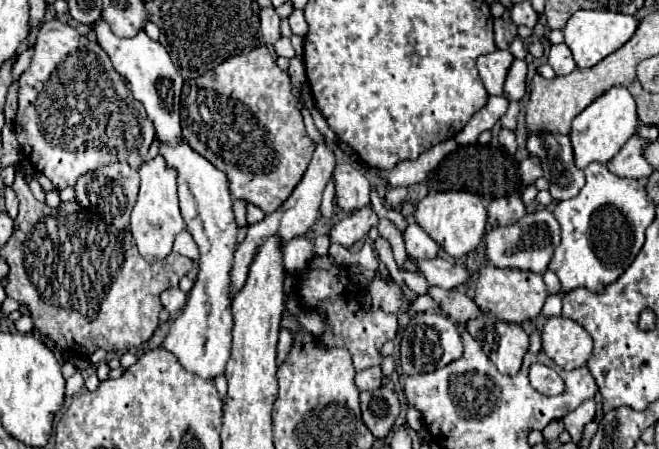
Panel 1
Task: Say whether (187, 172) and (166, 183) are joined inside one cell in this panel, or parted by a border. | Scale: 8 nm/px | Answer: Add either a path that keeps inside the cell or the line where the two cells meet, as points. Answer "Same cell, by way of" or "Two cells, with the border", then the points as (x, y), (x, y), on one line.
Two cells, with the border (159, 153), (166, 159), (168, 166), (177, 170), (179, 205), (186, 227)

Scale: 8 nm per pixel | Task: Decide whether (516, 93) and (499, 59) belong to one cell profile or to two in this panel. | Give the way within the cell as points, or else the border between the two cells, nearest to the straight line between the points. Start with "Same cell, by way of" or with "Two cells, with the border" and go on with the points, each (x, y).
Two cells, with the border (503, 95), (504, 82), (506, 76), (508, 75), (508, 70), (510, 69), (510, 66), (512, 66), (512, 62), (515, 59)

